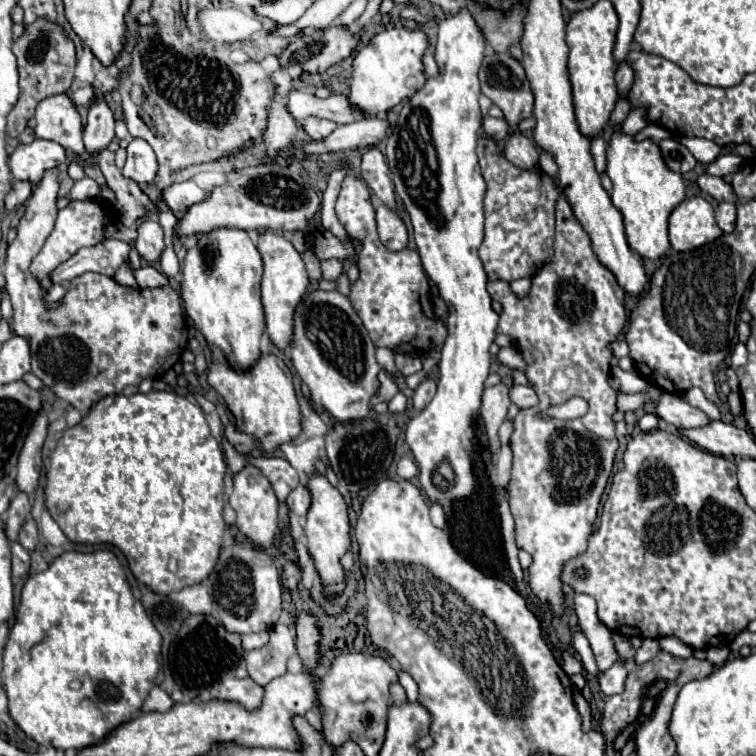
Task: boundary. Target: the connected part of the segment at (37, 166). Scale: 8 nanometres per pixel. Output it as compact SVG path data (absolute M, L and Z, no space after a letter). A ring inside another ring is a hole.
M34 139L30 145L18 145L10 155L12 175L20 181L28 181L34 187L42 181L44 171L60 167L66 161L66 151L56 141Z

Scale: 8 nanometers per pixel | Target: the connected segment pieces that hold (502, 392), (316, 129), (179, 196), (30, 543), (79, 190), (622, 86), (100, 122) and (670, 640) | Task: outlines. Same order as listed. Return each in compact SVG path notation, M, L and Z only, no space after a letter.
M498 383L494 387L486 387L482 393L482 409L480 409L482 423L488 438L488 451L494 455L496 449L500 449L500 439L498 436L499 427L506 419L508 407L510 407L510 397L508 397L508 385Z
M308 117L302 127L304 127L304 131L306 131L312 139L320 141L320 139L326 139L326 137L336 129L336 123L334 123L334 121L328 121L328 119Z
M184 181L184 183L174 183L164 191L164 201L172 209L174 215L184 215L188 207L202 203L210 197L208 189L198 187L194 181Z
M28 519L28 521L24 523L24 527L20 529L18 543L20 543L26 551L30 551L30 553L34 551L36 543L38 543L38 527L36 527L36 523L34 523L32 519Z
M84 177L80 181L74 183L72 191L70 191L70 199L78 199L78 201L86 201L86 199L96 199L100 195L100 187L94 179Z
M628 61L618 63L618 67L616 67L616 85L618 85L620 97L624 97L630 91L632 81L634 81L634 69L630 67L630 63Z
M96 99L88 113L88 123L84 127L84 147L90 157L98 157L110 141L114 139L114 117L104 99Z
M674 636L661 637L661 649L679 658L688 658L693 655L692 648Z

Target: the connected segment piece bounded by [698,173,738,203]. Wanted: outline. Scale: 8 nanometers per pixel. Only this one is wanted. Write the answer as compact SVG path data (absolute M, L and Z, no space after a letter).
M706 173L706 175L702 175L698 179L698 185L700 185L702 191L710 193L716 201L730 201L730 203L736 203L738 201L732 185L728 181L724 181L722 177L714 177L714 175L708 175Z

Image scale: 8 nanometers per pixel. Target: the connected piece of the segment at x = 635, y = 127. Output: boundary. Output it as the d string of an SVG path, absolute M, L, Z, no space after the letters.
M634 107L634 109L630 111L630 115L626 117L626 121L622 123L622 131L628 133L628 135L636 135L636 133L642 131L646 125L648 125L646 109L644 109L644 107Z

